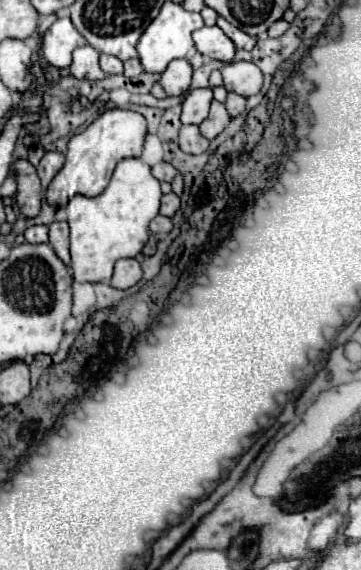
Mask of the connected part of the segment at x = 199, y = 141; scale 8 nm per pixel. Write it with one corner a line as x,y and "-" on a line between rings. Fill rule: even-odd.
182,126
178,144
186,154
202,154
202,152
208,150
210,140
202,136
198,126

